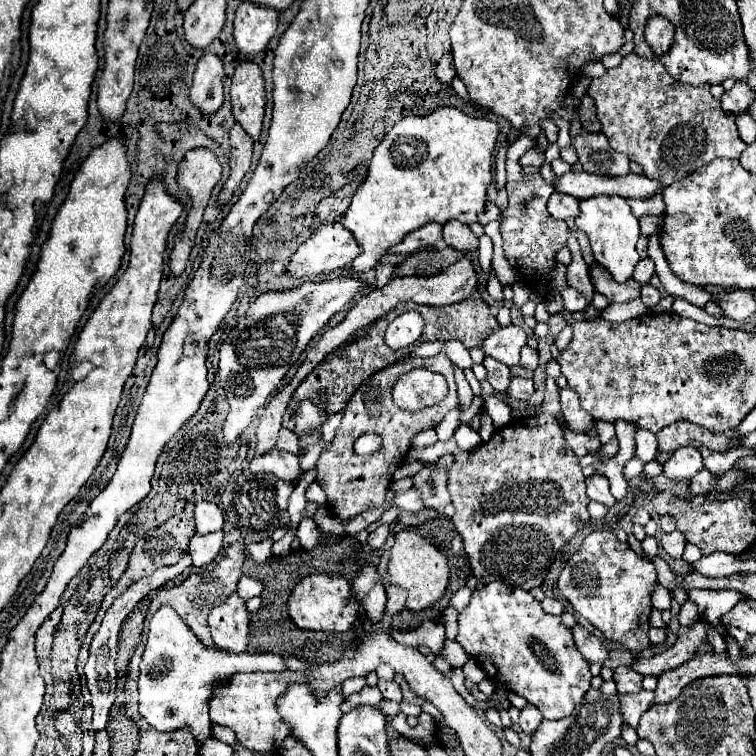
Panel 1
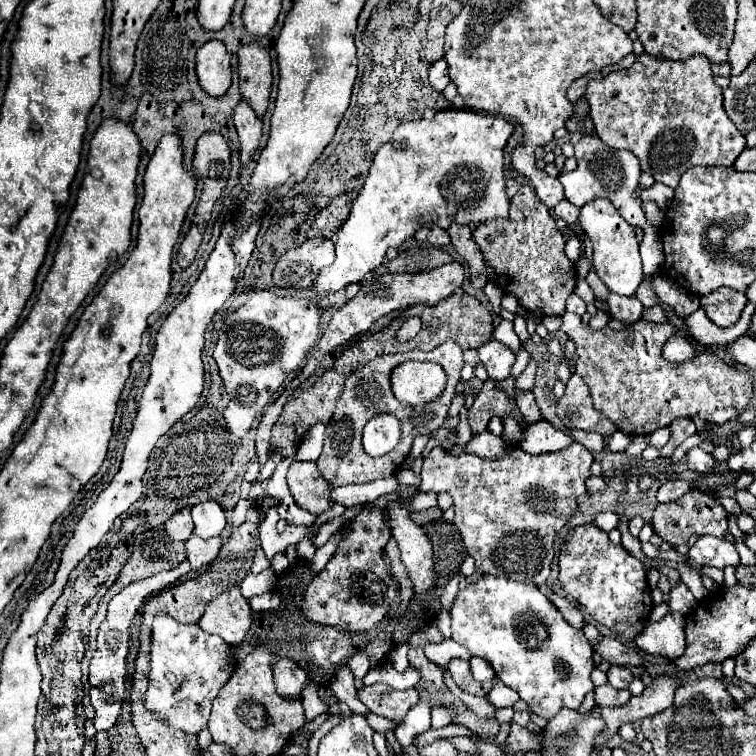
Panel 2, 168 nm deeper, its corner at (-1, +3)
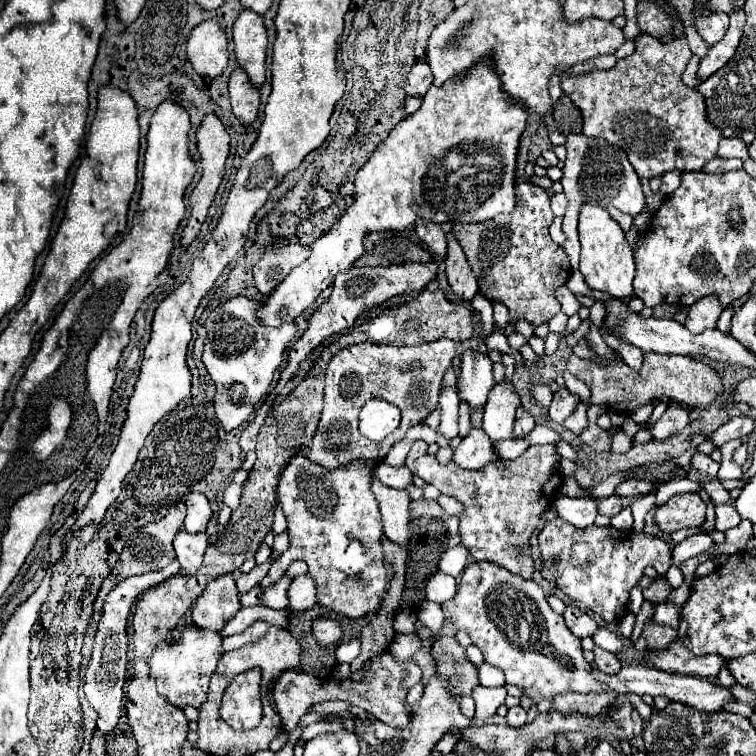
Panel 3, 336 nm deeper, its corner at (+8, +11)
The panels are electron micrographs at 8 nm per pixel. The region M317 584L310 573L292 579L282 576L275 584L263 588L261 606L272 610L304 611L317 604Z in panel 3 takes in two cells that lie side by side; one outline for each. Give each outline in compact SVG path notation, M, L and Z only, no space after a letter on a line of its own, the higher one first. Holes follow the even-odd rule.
M310 573L296 576L289 584L287 591L289 610L304 611L317 604L317 584Z
M284 575L275 584L263 588L261 606L272 608L272 610L289 609L287 591L291 582L292 578Z

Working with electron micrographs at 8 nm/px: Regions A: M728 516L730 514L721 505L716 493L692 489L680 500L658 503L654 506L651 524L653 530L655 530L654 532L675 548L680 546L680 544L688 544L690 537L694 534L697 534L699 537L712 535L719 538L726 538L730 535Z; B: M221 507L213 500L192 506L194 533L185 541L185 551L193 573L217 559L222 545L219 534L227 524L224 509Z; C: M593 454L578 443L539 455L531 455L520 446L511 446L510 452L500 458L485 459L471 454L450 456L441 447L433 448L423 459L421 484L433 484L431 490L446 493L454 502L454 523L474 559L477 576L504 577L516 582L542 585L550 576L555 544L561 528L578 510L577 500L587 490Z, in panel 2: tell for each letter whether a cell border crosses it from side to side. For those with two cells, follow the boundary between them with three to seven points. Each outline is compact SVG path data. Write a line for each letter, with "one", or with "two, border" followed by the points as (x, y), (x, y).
A: one
B: two, border (193, 533), (203, 538), (214, 535), (218, 536)
C: one

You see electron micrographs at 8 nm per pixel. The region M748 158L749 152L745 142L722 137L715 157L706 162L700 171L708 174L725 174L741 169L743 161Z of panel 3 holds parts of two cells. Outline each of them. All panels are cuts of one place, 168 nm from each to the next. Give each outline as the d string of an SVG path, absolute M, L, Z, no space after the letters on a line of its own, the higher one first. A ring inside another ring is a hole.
M722 137L715 157L721 158L722 160L740 159L744 161L749 158L748 147L742 140Z
M714 157L712 160L709 160L709 162L706 162L706 164L700 168L700 171L708 174L725 174L725 172L741 169L742 164L743 160L740 159L722 160L721 158Z

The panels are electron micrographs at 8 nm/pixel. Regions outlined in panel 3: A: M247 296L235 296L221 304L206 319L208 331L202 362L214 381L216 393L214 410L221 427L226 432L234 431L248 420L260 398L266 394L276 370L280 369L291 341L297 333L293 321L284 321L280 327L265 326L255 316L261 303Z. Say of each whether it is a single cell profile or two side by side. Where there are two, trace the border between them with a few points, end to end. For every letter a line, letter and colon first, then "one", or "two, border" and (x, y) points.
A: one

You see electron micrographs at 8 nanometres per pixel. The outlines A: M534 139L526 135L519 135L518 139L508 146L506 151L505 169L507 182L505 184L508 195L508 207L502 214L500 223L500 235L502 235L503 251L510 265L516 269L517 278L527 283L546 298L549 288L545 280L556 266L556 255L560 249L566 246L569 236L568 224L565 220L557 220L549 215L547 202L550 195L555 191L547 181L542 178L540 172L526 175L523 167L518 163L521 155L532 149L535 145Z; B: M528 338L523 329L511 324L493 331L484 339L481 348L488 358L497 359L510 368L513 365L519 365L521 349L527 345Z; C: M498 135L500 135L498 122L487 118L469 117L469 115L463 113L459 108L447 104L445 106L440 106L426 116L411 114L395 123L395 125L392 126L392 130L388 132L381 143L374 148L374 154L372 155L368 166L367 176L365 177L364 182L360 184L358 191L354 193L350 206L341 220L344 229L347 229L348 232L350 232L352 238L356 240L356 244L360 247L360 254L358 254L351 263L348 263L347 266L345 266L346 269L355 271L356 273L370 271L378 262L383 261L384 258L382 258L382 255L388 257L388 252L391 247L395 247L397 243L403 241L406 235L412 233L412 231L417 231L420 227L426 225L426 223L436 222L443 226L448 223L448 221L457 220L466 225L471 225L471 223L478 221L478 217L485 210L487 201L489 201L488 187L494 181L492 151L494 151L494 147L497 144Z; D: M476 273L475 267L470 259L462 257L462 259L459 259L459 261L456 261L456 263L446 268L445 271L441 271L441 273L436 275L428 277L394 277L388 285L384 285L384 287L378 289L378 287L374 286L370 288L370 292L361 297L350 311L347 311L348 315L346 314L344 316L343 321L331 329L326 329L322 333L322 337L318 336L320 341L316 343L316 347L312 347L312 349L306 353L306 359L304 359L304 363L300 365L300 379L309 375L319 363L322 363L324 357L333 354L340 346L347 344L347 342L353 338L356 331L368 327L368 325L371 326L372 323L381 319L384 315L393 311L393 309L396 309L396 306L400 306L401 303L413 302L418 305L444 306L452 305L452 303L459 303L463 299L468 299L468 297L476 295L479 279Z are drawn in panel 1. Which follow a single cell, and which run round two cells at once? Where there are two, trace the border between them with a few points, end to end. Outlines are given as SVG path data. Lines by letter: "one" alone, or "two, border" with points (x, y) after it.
A: one
B: one
C: one
D: one

